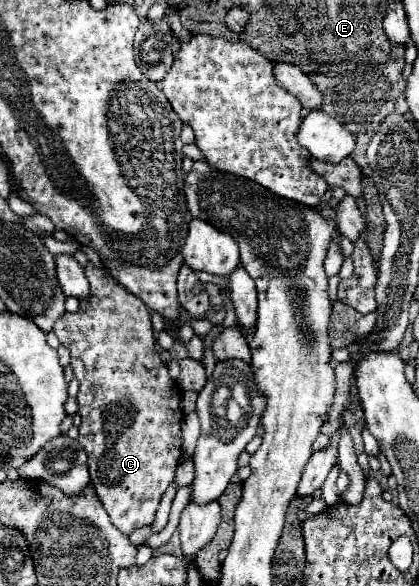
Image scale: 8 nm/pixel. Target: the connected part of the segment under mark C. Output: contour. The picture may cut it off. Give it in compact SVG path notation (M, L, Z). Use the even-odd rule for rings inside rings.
M87 262L85 266L85 276L89 280L89 298L85 302L79 302L79 310L77 312L65 312L53 326L59 342L71 350L71 368L73 368L73 374L75 378L79 380L79 396L77 396L77 402L79 402L79 414L83 418L81 426L79 426L79 444L85 448L87 452L87 462L89 462L89 476L91 476L91 482L95 486L95 492L101 500L101 504L105 506L111 522L123 532L123 534L131 534L133 530L141 528L141 526L149 526L153 524L155 520L155 514L157 514L157 508L159 508L159 502L165 494L165 490L169 488L169 484L175 480L175 468L183 456L181 452L181 420L183 420L183 412L181 412L181 388L177 386L177 382L171 380L169 372L167 372L167 366L163 364L159 352L155 350L155 334L153 334L153 328L151 328L151 314L149 314L149 308L139 300L135 298L133 294L129 294L123 286L115 284L115 282L107 282L111 278L105 276L105 272L101 268L97 268L93 262ZM107 360L131 360L131 362L117 362L113 364L109 370L107 370Z

